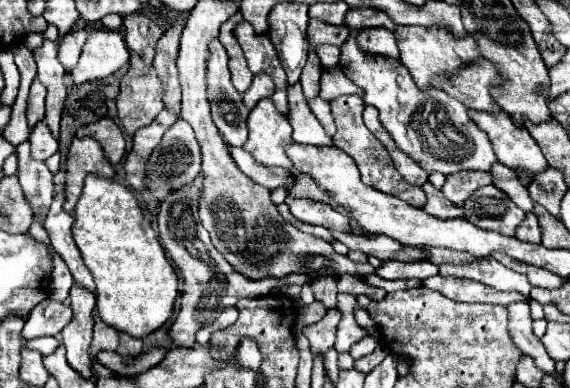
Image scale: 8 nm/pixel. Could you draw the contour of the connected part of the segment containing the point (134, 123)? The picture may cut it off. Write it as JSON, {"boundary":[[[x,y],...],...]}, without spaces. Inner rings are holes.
{"boundary":[[[131,51],[129,71],[121,79],[117,109],[129,135],[149,125],[163,109],[163,83],[155,67],[145,63],[135,51]]]}

